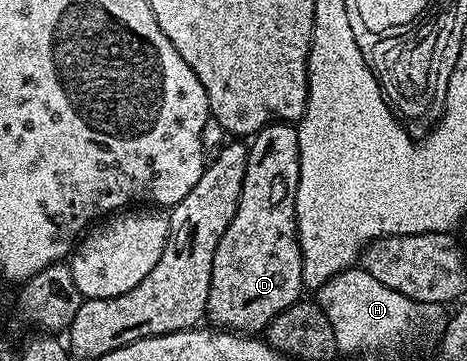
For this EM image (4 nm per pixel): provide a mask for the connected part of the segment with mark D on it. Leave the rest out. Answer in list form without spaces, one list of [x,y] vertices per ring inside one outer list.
[[[270,123],[264,129],[260,129],[249,140],[246,148],[246,168],[244,169],[244,181],[242,182],[242,192],[240,201],[236,205],[236,213],[224,229],[224,237],[220,237],[220,245],[216,245],[216,253],[212,253],[212,281],[210,282],[210,292],[208,293],[208,305],[206,306],[206,319],[215,328],[225,329],[235,333],[262,333],[267,325],[284,309],[288,309],[292,304],[299,302],[303,298],[304,284],[302,282],[302,254],[298,244],[298,226],[296,225],[296,189],[300,181],[300,141],[298,140],[298,128],[294,123]]]

